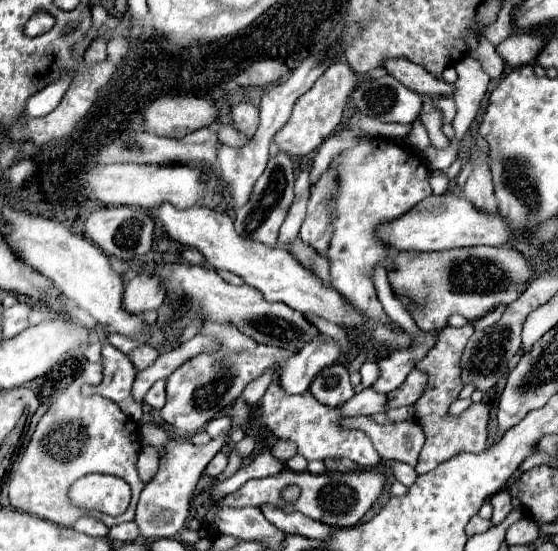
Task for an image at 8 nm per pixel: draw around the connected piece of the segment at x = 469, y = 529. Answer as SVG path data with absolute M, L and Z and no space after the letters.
M474 515L474 519L470 519L470 523L466 525L466 535L474 535L474 533L482 533L482 531L488 531L492 525L488 519L482 519L480 515Z

